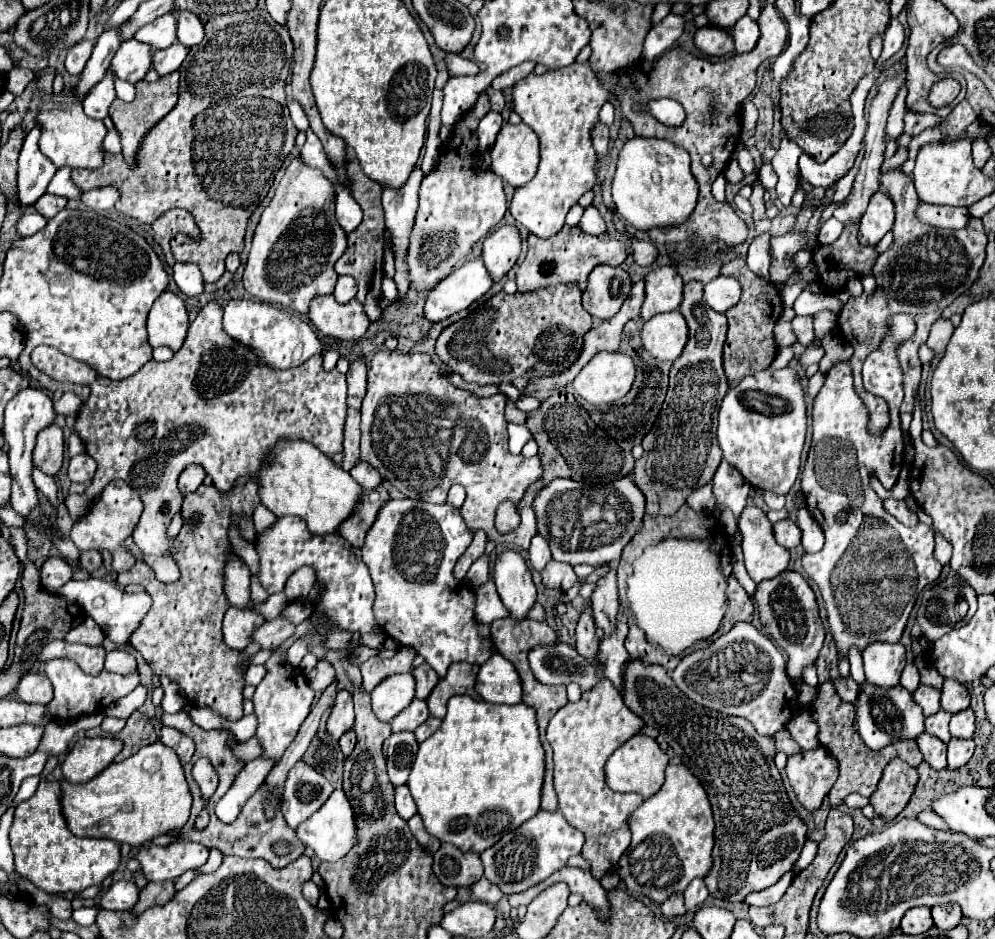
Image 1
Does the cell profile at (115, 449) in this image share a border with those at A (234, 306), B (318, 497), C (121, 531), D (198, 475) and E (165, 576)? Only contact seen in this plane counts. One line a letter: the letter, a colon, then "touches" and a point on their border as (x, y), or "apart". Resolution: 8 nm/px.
A: touches (257, 351)
B: touches (292, 438)
C: touches (130, 487)
D: touches (184, 469)
E: touches (157, 555)

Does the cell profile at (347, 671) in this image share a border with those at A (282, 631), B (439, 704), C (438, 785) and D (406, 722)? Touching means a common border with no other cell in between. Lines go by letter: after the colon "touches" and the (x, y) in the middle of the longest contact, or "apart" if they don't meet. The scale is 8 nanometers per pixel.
A: apart
B: apart
C: apart
D: apart

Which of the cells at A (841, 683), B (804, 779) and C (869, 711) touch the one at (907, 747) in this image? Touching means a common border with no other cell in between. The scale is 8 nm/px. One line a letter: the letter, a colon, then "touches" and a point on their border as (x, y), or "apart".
A: touches (840, 696)
B: touches (836, 761)
C: touches (884, 746)

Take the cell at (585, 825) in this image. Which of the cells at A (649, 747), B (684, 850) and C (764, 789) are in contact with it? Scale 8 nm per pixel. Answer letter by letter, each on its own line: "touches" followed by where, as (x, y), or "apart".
A: touches (604, 772)
B: touches (630, 831)
C: touches (632, 711)

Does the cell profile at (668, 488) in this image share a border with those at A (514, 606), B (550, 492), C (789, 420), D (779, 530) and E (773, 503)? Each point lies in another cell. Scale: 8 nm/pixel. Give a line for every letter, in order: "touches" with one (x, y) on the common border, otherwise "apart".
A: apart
B: touches (640, 491)
C: touches (716, 424)
D: apart
E: apart

